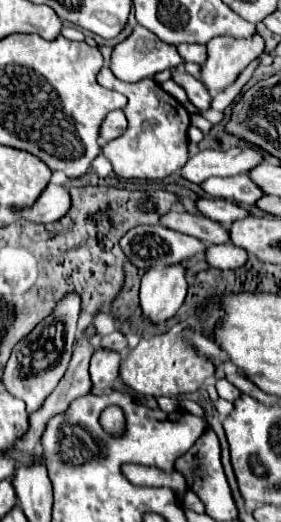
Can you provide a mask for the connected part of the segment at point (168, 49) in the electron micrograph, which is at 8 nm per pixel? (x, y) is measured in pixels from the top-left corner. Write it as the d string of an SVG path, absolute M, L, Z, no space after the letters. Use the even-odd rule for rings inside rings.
M137 25L125 41L115 45L111 53L111 71L121 81L141 81L181 63L183 59L175 45L159 41L141 25Z

